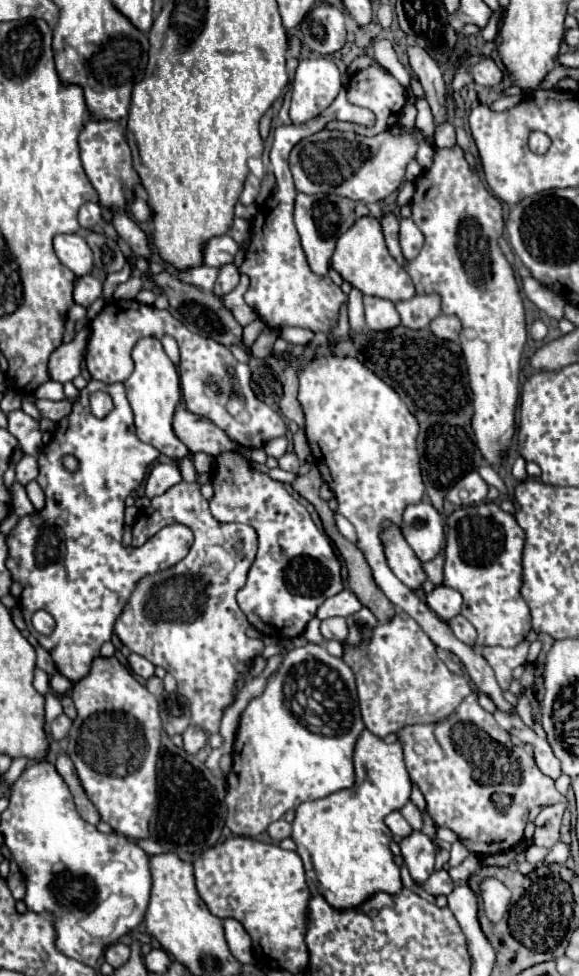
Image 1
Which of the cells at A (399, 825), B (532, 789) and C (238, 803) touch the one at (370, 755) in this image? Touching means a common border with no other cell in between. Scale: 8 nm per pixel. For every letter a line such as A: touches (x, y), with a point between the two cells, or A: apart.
A: touches (386, 823)
B: touches (404, 760)
C: touches (343, 788)

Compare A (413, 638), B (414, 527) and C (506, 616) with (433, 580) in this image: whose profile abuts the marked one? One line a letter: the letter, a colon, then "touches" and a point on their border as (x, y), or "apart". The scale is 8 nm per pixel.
A: apart
B: touches (434, 557)
C: touches (442, 565)

